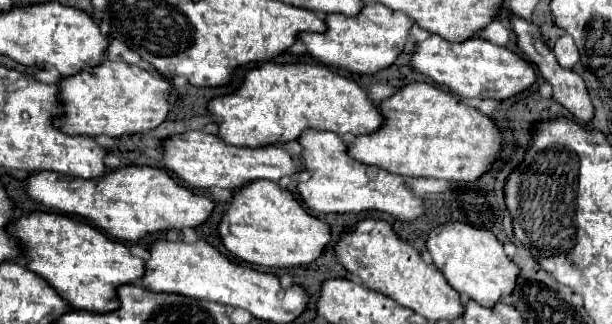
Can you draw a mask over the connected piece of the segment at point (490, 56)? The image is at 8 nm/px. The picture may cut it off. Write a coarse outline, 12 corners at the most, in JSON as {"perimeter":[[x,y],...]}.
{"perimeter":[[430,34],[410,66],[464,98],[504,100],[536,80],[482,38]]}

